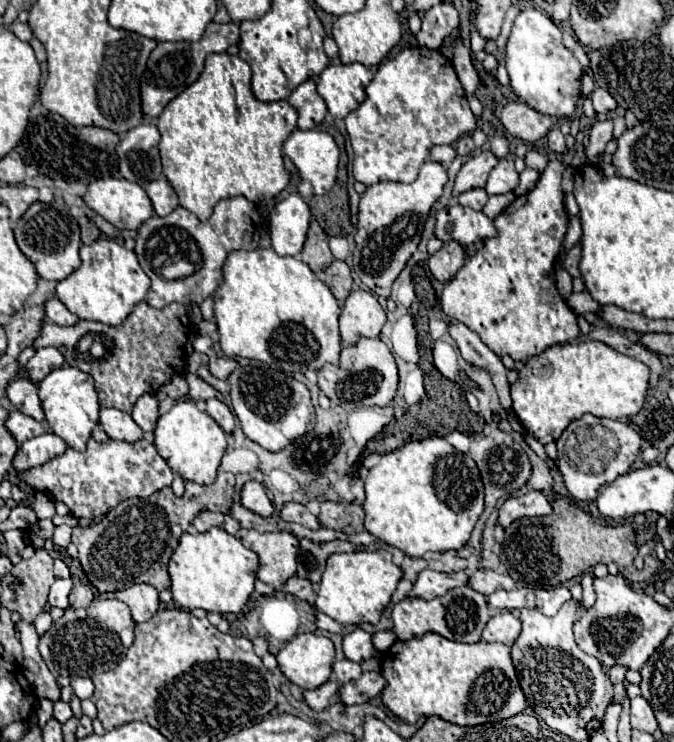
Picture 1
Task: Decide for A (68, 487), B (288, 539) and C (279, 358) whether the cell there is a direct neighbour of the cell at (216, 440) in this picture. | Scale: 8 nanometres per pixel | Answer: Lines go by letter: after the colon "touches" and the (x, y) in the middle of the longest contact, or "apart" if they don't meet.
A: touches (163, 459)
B: apart
C: apart

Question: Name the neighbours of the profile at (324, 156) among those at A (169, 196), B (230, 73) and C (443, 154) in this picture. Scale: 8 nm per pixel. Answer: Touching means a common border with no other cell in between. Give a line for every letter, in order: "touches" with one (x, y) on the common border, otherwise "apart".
A: apart
B: touches (285, 141)
C: apart

